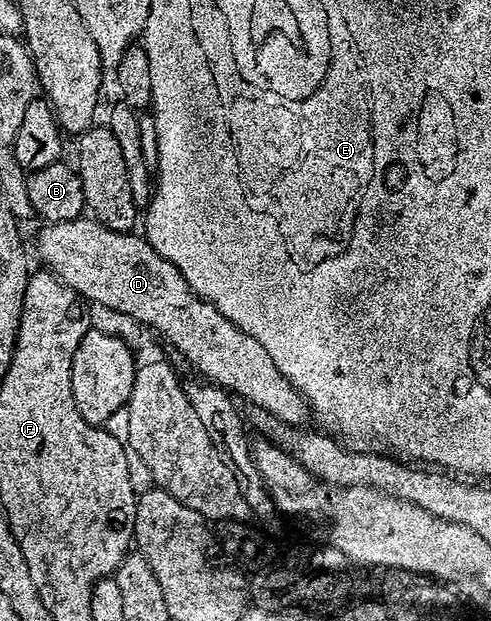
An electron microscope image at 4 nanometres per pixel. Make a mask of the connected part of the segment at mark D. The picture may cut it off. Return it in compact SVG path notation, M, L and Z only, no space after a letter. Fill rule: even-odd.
M93 217L46 223L43 228L38 235L38 255L46 262L45 270L55 275L64 286L73 289L83 300L108 305L108 309L126 313L143 328L151 327L156 334L163 335L199 371L195 372L203 380L215 383L239 400L247 399L245 402L249 406L259 407L272 415L283 414L284 376L272 357L268 357L268 349L264 349L264 345L260 345L256 337L232 325L232 321L228 321L224 313L217 311L213 305L192 291L176 265L160 257L160 253L156 253L156 249L152 249L152 245L141 234L113 231Z

